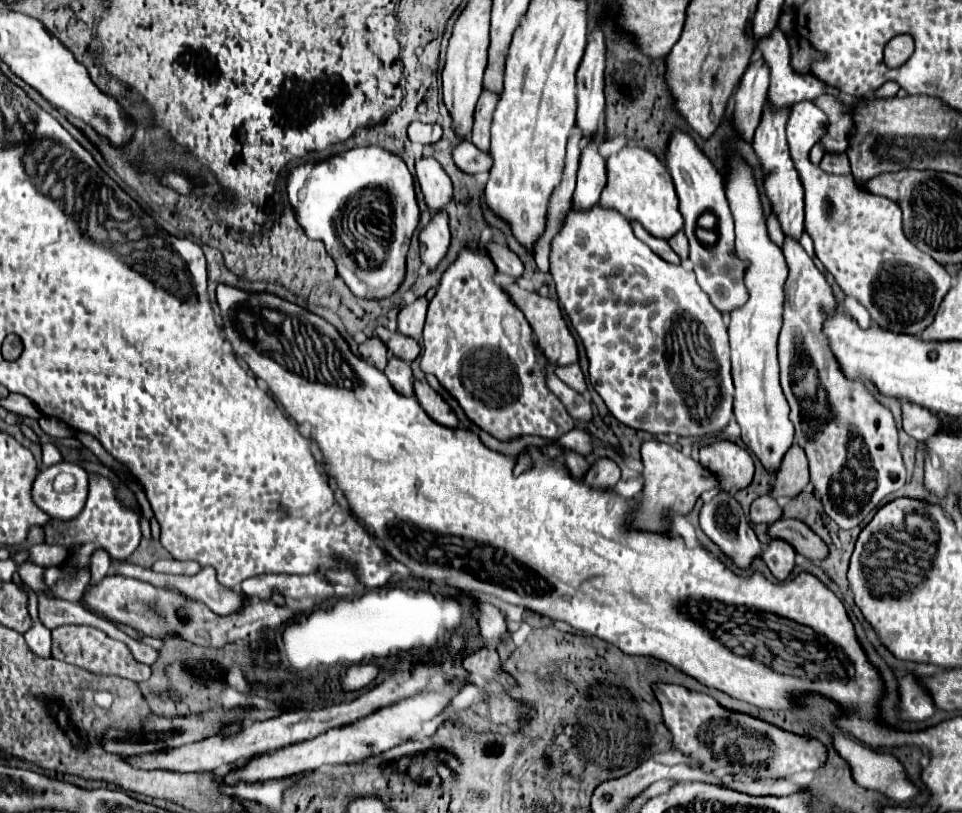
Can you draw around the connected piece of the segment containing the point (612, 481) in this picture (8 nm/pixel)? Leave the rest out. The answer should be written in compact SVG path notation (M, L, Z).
M608 458L598 460L584 478L584 482L590 484L590 488L598 488L598 490L614 490L618 480L620 480L620 468Z

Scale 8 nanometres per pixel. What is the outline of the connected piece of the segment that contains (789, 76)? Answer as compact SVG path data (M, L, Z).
M776 28L768 38L764 38L758 44L758 50L762 52L762 58L766 62L766 66L770 68L770 90L768 90L768 104L772 106L772 110L782 110L782 108L790 108L802 100L814 100L822 94L834 94L838 96L840 92L834 90L832 86L828 86L826 82L822 82L820 78L814 78L810 74L798 74L792 64L790 64L790 44L786 40L786 36Z

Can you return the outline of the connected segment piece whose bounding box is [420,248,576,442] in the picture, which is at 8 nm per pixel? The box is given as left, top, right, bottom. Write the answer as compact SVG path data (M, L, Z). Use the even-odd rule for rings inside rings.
M464 248L454 264L442 274L440 288L432 298L424 326L424 352L420 356L422 372L434 374L438 382L458 400L466 416L490 436L506 442L522 436L540 436L544 440L558 440L570 432L576 422L568 416L562 402L546 386L550 364L542 364L538 358L538 346L530 324L524 314L514 308L502 286L492 280L494 264L488 254L478 248Z

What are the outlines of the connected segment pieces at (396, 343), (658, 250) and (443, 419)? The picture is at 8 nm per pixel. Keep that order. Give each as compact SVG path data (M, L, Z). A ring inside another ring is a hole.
M378 326L378 328L376 328L376 336L388 346L388 350L390 350L394 356L398 356L398 358L402 358L402 360L406 360L406 362L412 362L412 360L420 354L418 342L416 342L414 338L402 336L400 332L390 332L388 328Z
M632 224L634 228L634 234L638 240L642 240L654 254L658 254L662 260L670 262L670 264L680 264L680 258L676 256L676 252L668 246L666 240L660 240L660 238L652 238L640 224Z
M414 382L414 390L416 390L416 398L418 398L420 406L424 408L424 412L430 418L434 418L438 424L442 424L446 428L458 428L456 414L442 400L442 396L438 392L434 392L428 384L422 384L422 382Z

